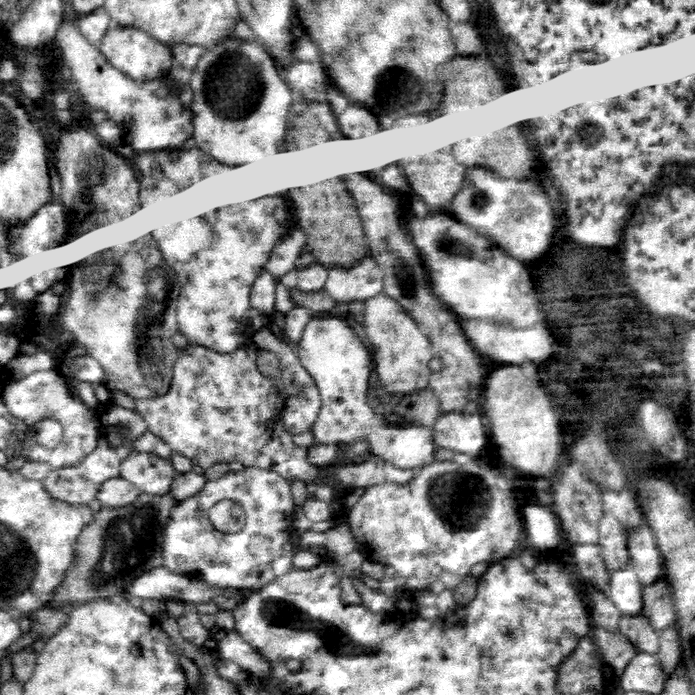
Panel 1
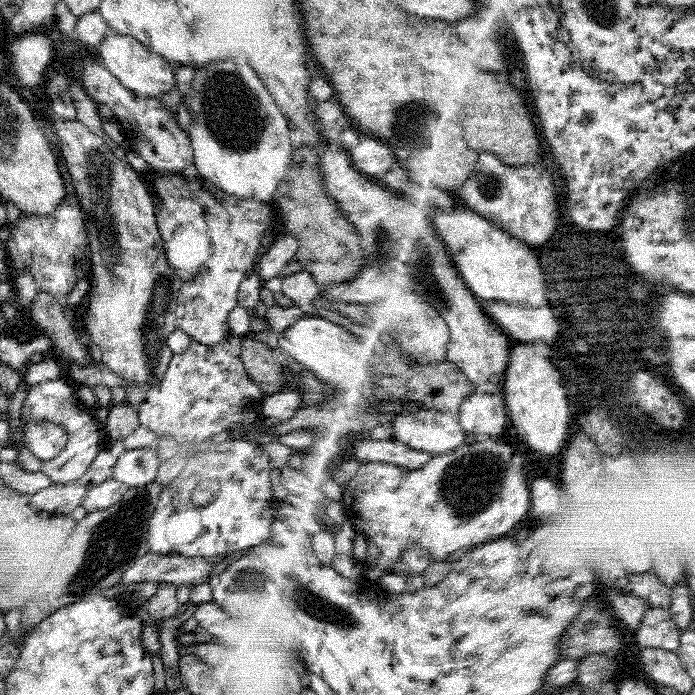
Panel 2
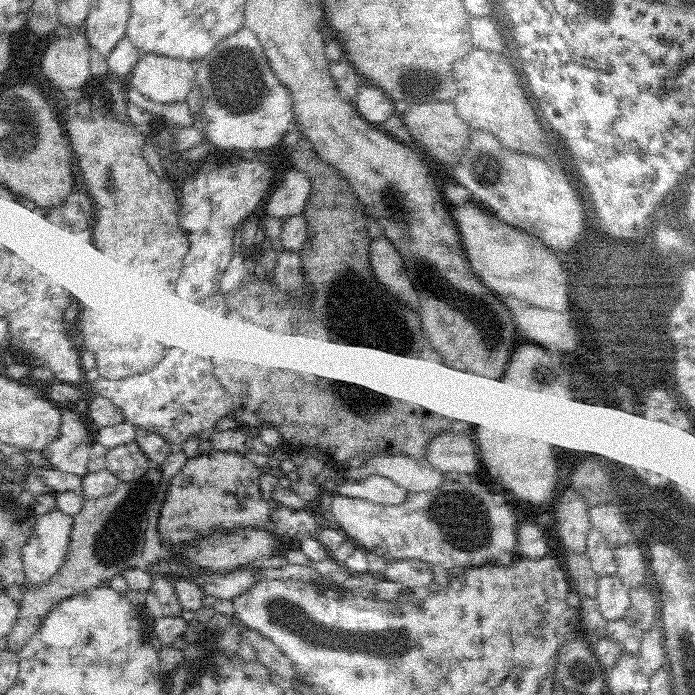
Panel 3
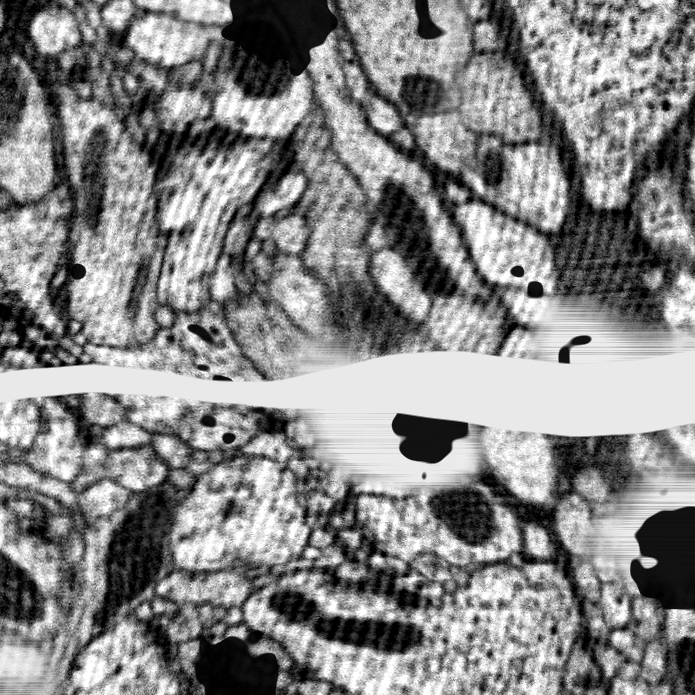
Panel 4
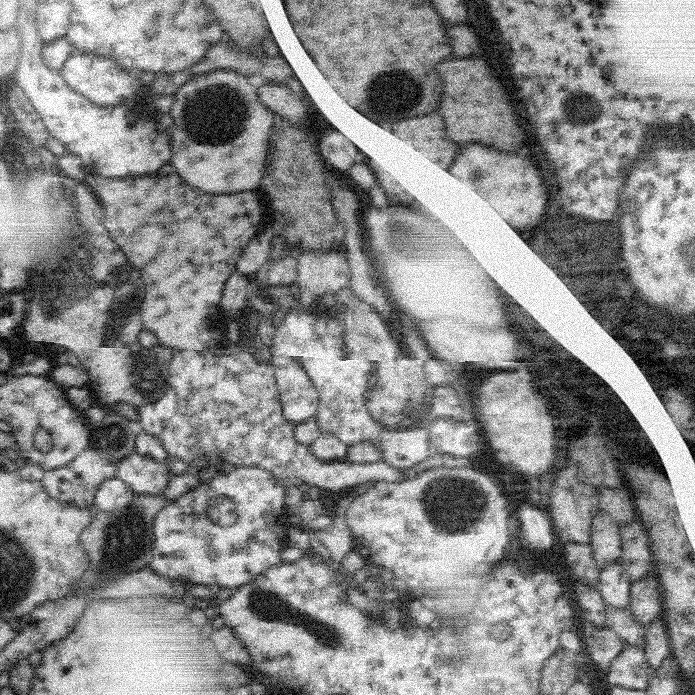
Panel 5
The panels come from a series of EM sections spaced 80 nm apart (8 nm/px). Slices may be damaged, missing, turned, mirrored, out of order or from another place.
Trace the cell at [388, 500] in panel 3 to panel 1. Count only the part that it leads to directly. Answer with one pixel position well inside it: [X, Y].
[218, 408]

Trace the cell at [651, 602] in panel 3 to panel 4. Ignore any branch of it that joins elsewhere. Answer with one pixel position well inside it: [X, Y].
[646, 623]

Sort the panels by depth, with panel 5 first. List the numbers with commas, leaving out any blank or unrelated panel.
5, 1, 2, 4, 3

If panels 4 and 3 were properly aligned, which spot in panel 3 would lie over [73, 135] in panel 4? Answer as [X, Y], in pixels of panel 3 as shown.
[89, 161]

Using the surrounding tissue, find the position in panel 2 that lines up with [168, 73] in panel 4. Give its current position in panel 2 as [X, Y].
[144, 107]

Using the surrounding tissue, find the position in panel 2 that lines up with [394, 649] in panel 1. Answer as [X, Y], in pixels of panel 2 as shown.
[355, 623]

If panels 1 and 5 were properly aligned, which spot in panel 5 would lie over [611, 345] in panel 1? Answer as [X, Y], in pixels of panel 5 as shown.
[609, 325]

